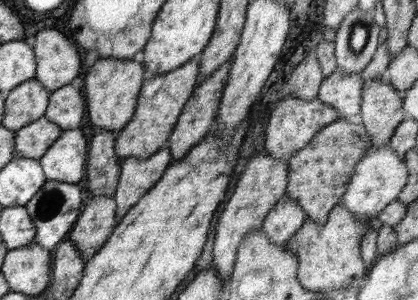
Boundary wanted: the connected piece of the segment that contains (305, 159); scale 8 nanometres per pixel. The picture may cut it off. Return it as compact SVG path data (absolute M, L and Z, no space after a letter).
M339 118L330 122L320 128L303 149L288 158L286 195L297 202L312 221L324 225L332 208L341 202L349 178L353 178L353 169L357 161L373 148L366 128L360 120Z

